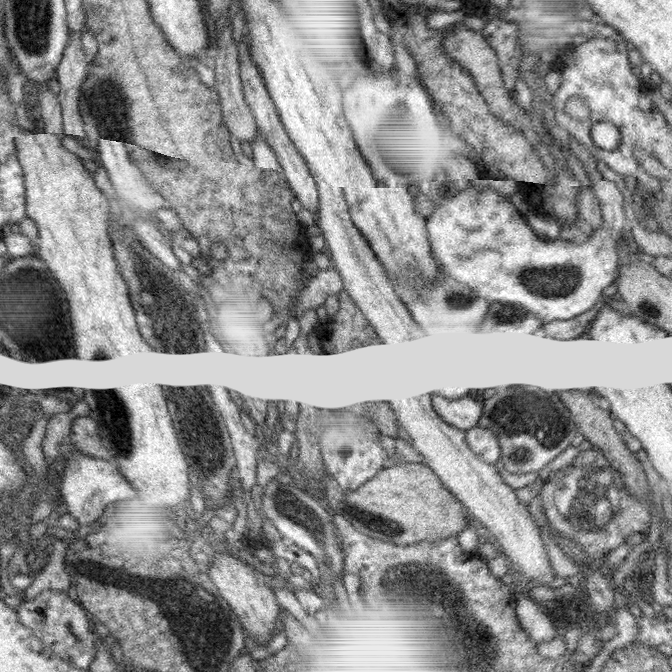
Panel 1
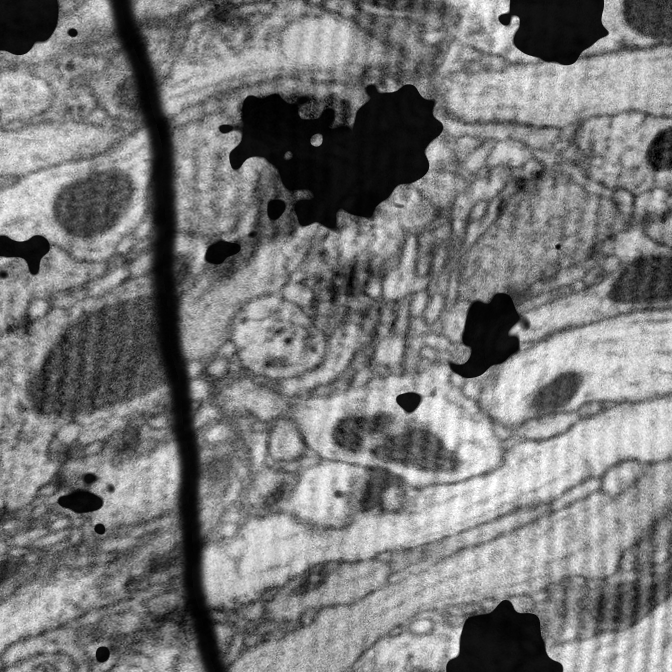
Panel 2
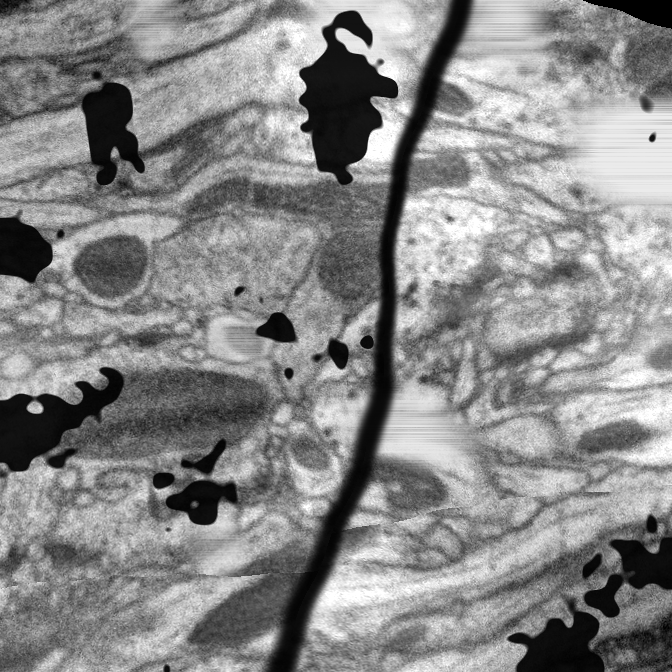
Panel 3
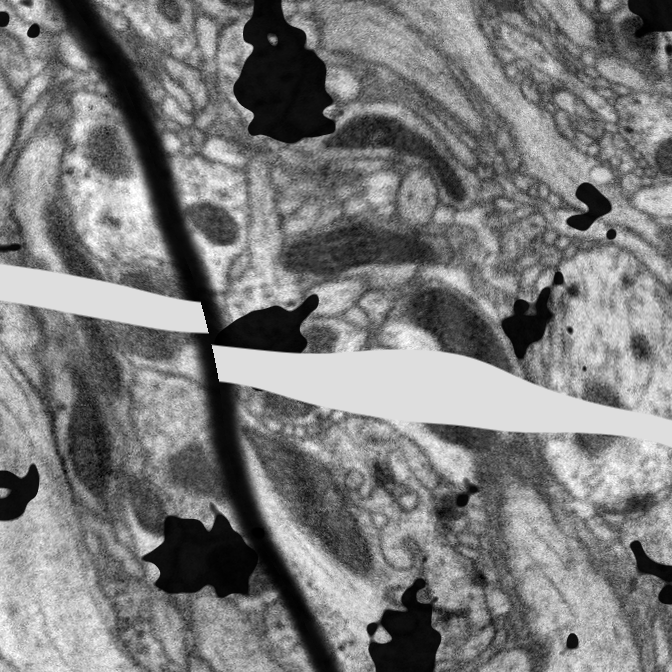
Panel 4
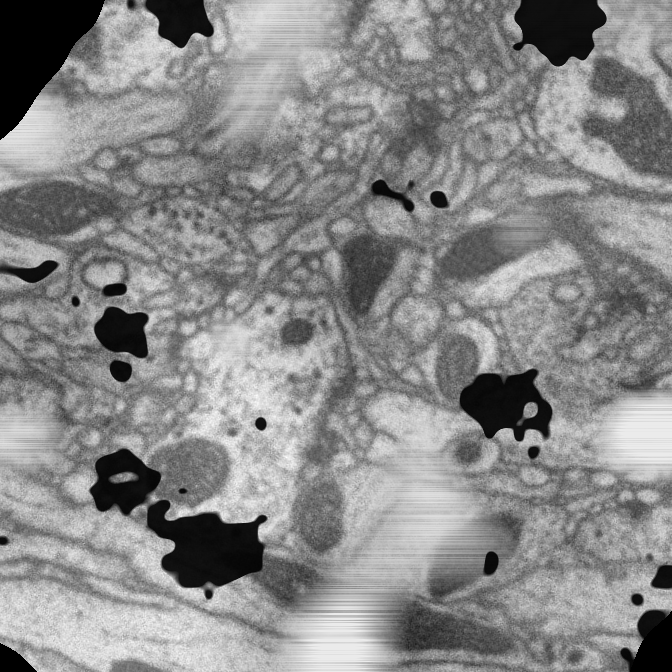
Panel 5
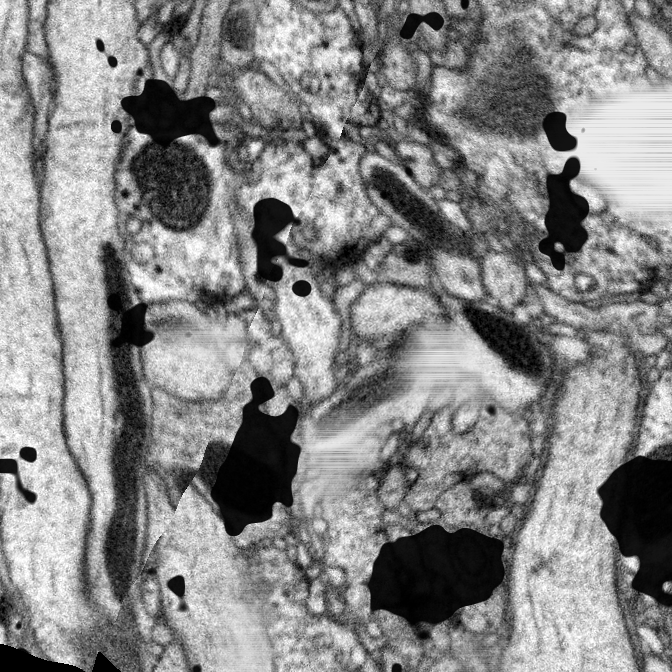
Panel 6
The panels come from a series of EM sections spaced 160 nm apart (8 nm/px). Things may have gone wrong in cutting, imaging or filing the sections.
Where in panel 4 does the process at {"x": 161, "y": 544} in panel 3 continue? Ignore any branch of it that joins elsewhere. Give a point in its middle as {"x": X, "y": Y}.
{"x": 452, "y": 587}

